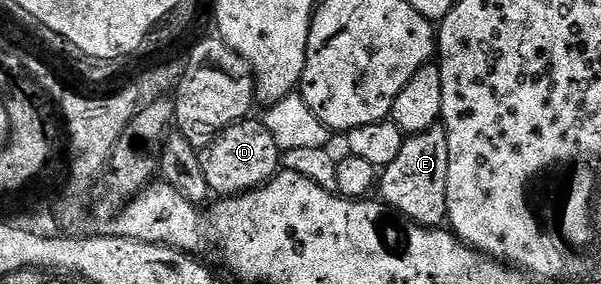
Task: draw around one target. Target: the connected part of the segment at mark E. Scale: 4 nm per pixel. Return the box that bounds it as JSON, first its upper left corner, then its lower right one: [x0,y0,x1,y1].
[377,126,449,228]

